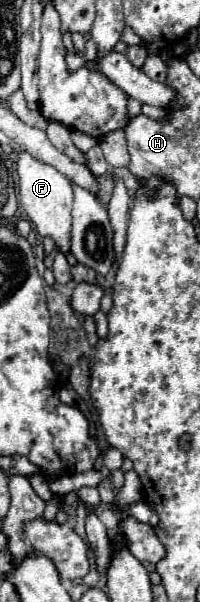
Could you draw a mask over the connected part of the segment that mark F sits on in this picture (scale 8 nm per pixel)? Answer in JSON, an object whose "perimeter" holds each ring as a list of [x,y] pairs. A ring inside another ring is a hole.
{"perimeter":[[[27,151],[17,153],[17,175],[19,175],[19,203],[31,223],[35,223],[39,235],[49,235],[57,247],[67,253],[71,245],[71,205],[73,189],[71,181],[55,171],[55,167],[33,159]]]}

